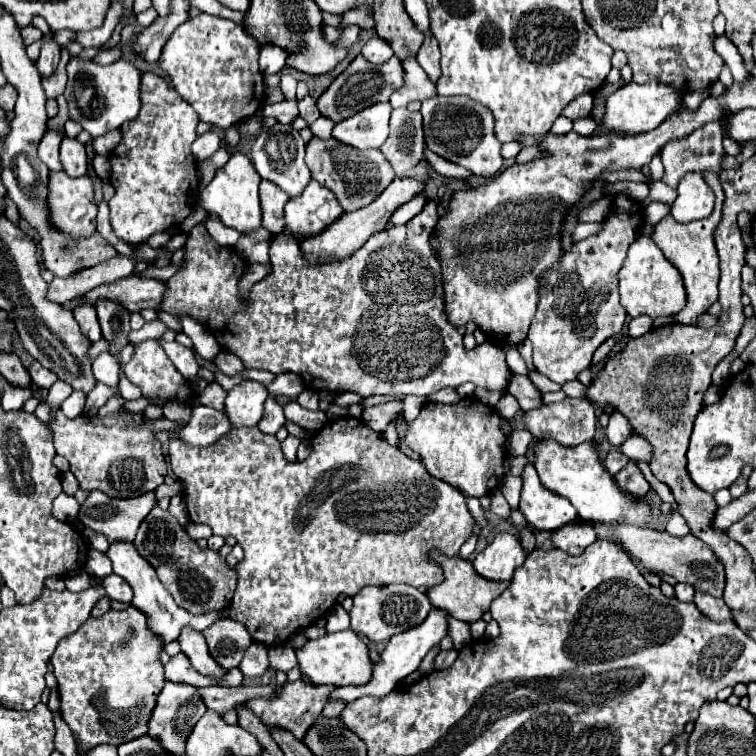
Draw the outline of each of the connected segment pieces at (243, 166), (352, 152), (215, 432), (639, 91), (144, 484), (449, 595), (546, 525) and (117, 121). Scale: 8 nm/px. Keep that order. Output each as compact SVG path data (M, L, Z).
M234 152L230 160L216 172L212 182L200 192L200 206L208 212L214 212L220 222L228 228L234 228L240 234L248 234L252 230L262 228L262 210L260 210L260 198L258 198L258 184L260 176L254 170L252 162L242 154Z
M314 136L312 142L306 144L306 164L312 172L312 178L334 192L344 212L354 212L374 202L376 196L382 194L396 176L394 170L390 170L390 164L382 158L380 150L360 152L352 146L342 146L334 138L320 140Z
M196 406L192 408L192 418L188 426L180 432L182 440L194 444L194 446L210 446L214 444L222 434L230 432L232 426L224 412L218 412L214 408Z
M652 78L644 84L628 82L626 86L618 88L616 92L612 92L608 96L604 126L608 126L608 130L612 130L612 132L616 130L616 132L622 132L622 134L640 134L640 132L646 132L646 130L654 130L670 114L674 114L680 108L680 102L682 102L682 94L678 90L674 90L670 84L664 84L658 78Z
M62 410L56 412L56 422L52 428L52 440L56 454L70 462L70 472L76 476L82 490L100 490L110 498L136 498L152 492L160 486L168 474L168 466L156 438L160 430L178 430L177 422L160 418L144 420L140 424L130 424L120 412L110 412L106 416L78 416L66 418Z
M430 550L430 560L434 560L438 566L442 566L442 572L444 572L444 580L432 588L426 590L426 596L432 604L432 608L438 608L438 610L444 610L448 616L456 618L456 620L464 620L464 622L474 622L474 620L480 620L480 616L490 608L492 600L496 596L500 596L508 582L490 582L486 578L480 578L478 574L474 574L474 568L468 560L460 558L460 556L444 556L442 552L438 550Z
M528 462L522 472L522 496L520 512L528 526L534 530L556 530L558 526L572 522L578 514L566 498L550 494L538 480L534 466Z
M70 58L68 66L68 84L64 98L68 100L70 118L82 124L92 138L98 138L110 130L120 128L124 122L134 120L140 112L140 72L124 60L118 60L108 66L98 66L92 60Z

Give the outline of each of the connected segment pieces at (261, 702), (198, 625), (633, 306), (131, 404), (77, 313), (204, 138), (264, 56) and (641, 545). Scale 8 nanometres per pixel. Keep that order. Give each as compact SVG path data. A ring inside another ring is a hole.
M296 680L296 682L286 682L274 694L274 698L254 698L254 700L248 700L246 706L250 706L250 710L254 710L264 724L282 726L282 728L290 730L296 738L304 738L308 728L322 714L322 708L326 704L330 690L332 690L332 686L316 686L316 684L308 684L304 680Z
M118 542L114 546L108 548L108 558L114 564L114 574L118 574L120 578L124 578L132 590L134 590L134 598L132 598L132 606L138 608L140 612L146 614L148 618L148 628L162 640L162 644L170 644L172 640L178 638L182 626L194 626L194 630L206 630L212 622L218 620L218 612L210 612L210 614L200 614L200 616L190 616L186 610L182 610L180 606L176 606L174 598L164 590L162 582L158 580L154 568L138 554L138 550L134 548L134 544L130 542Z
M640 236L628 250L624 266L618 274L620 278L620 300L632 318L650 316L652 320L658 316L674 316L686 306L686 290L684 280L678 268L666 260L662 250L654 244L652 238Z
M139 398L138 400L124 400L124 408L131 412L141 412L149 405L155 405L150 399Z
M82 306L82 310L74 310L74 318L80 324L82 334L86 334L86 338L90 342L98 342L102 338L100 324L96 318L96 310L90 310L90 306Z
M208 130L208 132L202 134L202 136L198 136L198 138L192 142L192 154L194 154L196 160L210 158L218 148L220 148L220 138L218 138L218 134L214 134L212 130Z
M264 46L260 50L260 72L264 74L278 74L284 66L286 66L286 54L282 52L282 48L276 48L276 46Z
M616 524L616 526L612 526L612 532L614 532L614 540L620 540L620 544L626 548L626 552L630 552L632 558L638 558L652 572L670 574L678 582L692 584L700 592L706 592L710 596L722 596L724 584L726 584L724 566L716 558L716 554L710 550L710 546L706 546L698 538L694 538L694 536L676 538L676 536L670 536L668 532L638 528L638 526L630 526L630 524Z

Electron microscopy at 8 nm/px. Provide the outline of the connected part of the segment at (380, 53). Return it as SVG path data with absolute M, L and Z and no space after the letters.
M376 36L364 44L362 56L372 64L384 64L394 56L394 52L390 50L390 46L386 46L386 42L382 42L382 38Z

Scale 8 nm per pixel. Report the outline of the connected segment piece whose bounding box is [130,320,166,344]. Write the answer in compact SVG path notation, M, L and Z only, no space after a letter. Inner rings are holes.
M160 320L146 322L142 326L142 330L136 330L136 332L130 334L130 344L140 344L140 342L150 340L150 338L160 338L164 334L164 330L166 330L166 326Z

